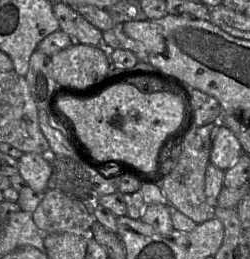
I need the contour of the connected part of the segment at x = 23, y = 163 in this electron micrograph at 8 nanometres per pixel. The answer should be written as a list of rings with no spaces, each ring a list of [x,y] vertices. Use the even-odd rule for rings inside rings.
[[[27,152],[18,161],[19,174],[27,185],[35,191],[45,193],[48,190],[48,180],[52,173],[49,157]]]

